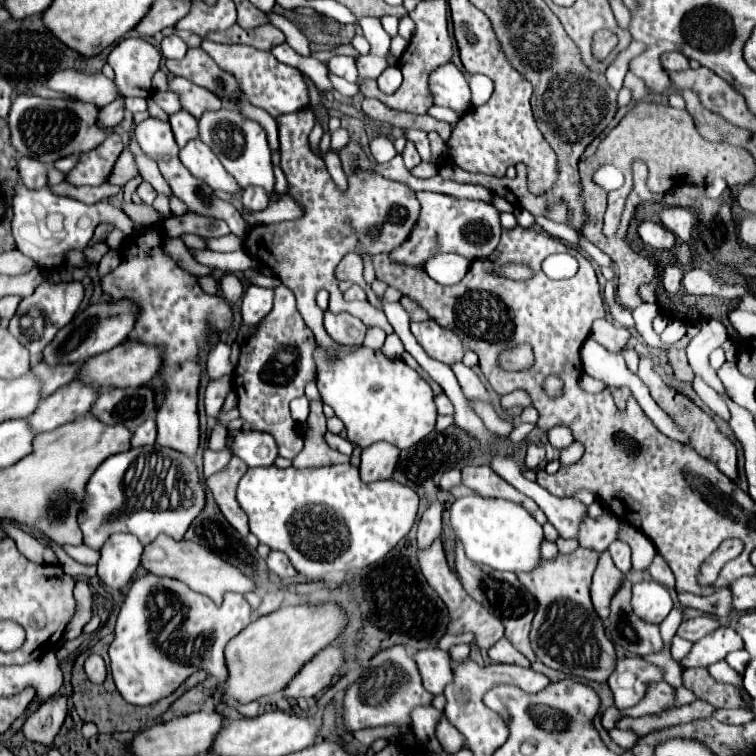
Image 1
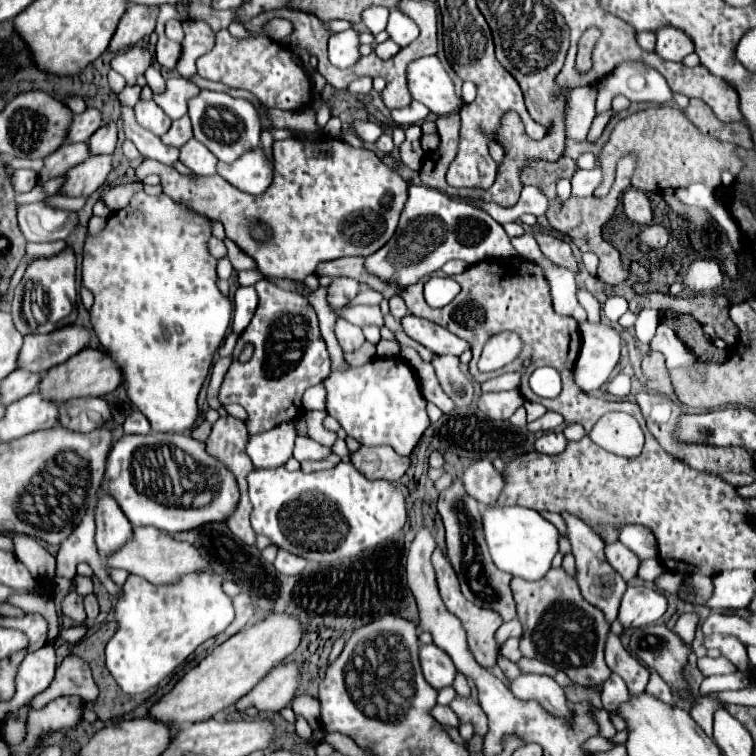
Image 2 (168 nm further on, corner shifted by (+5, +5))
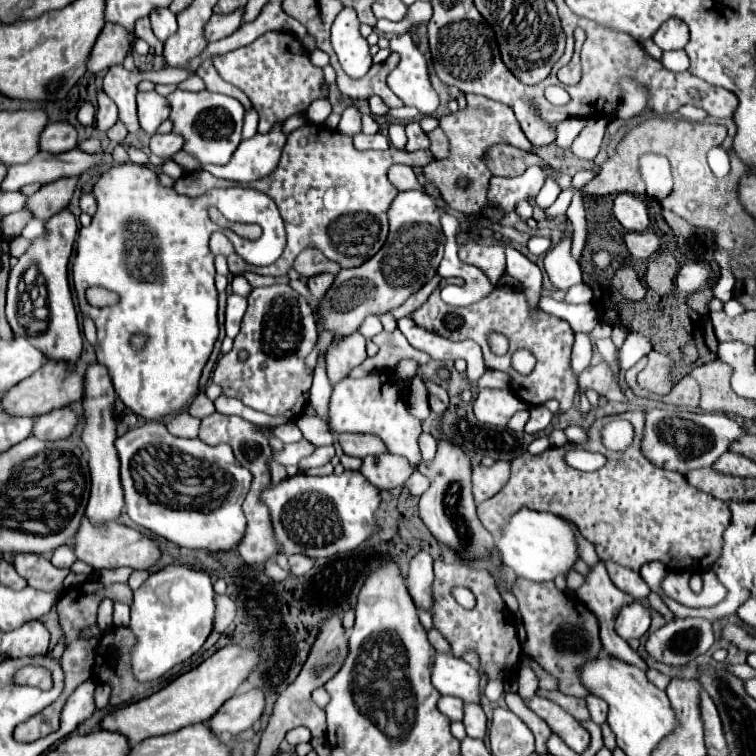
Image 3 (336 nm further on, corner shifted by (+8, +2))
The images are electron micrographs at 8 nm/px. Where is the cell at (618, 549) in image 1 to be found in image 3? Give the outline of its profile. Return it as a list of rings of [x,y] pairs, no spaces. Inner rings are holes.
[[[608,561],[608,563],[604,563],[604,565],[606,565],[606,571],[608,571],[612,583],[614,583],[620,591],[632,595],[634,599],[646,599],[646,597],[648,597],[650,589],[644,585],[644,579],[640,577],[638,571],[632,571],[632,569],[628,569],[628,567],[616,565],[616,563],[612,563],[612,561]]]

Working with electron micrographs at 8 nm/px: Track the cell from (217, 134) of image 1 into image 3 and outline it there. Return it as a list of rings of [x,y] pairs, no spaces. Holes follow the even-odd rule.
[[[176,89],[174,93],[168,95],[172,113],[170,113],[170,121],[172,121],[172,133],[178,133],[184,137],[184,151],[194,155],[202,165],[206,163],[216,163],[216,165],[224,165],[230,161],[232,153],[236,151],[236,147],[240,145],[242,137],[242,121],[244,121],[244,107],[240,101],[236,101],[234,97],[228,95],[220,95],[220,93],[210,93],[210,91],[180,91]]]

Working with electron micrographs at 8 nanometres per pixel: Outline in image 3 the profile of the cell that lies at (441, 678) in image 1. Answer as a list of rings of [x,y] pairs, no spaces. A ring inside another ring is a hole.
[[[452,653],[436,655],[432,669],[432,683],[442,695],[454,695],[468,703],[480,705],[480,673],[464,659],[452,657]]]

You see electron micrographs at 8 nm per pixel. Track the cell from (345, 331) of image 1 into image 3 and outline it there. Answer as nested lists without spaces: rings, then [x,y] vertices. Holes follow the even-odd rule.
[[[354,333],[352,337],[344,337],[344,341],[332,343],[326,353],[326,373],[332,383],[340,383],[348,377],[348,373],[358,367],[366,359],[366,341],[360,333]]]

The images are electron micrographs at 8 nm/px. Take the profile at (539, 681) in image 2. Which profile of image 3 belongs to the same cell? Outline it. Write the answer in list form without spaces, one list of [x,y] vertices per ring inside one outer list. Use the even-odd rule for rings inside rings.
[[[534,695],[530,701],[526,701],[526,705],[536,715],[540,715],[552,727],[552,733],[558,733],[566,741],[566,745],[572,747],[576,753],[584,753],[588,749],[590,733],[576,719],[564,713],[564,709],[560,709],[556,703]]]

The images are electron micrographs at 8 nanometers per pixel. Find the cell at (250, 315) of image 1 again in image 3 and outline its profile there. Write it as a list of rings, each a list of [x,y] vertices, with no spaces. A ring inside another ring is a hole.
[[[228,295],[224,327],[226,327],[226,335],[232,337],[232,339],[240,331],[240,321],[242,321],[244,309],[246,309],[246,299],[244,297],[240,297],[240,295]]]

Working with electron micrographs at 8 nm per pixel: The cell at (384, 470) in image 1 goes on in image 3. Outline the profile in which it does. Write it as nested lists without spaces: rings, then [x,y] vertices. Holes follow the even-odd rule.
[[[384,453],[384,455],[370,455],[364,459],[360,473],[378,489],[394,489],[402,487],[406,479],[414,473],[414,467],[404,461],[404,457]]]

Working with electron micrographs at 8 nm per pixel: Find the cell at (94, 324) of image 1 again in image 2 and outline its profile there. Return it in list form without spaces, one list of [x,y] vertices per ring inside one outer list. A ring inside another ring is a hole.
[[[71,324],[57,328],[51,334],[25,336],[19,354],[19,368],[47,372],[49,368],[63,364],[73,354],[87,348],[91,342],[91,334],[91,328]]]

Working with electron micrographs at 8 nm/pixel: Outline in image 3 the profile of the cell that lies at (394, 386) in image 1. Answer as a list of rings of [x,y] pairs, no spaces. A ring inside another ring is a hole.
[[[392,373],[370,375],[362,379],[346,377],[336,385],[328,405],[328,423],[336,433],[376,433],[388,445],[388,451],[402,455],[416,467],[422,457],[418,449],[418,435],[422,433],[420,419],[412,417],[402,399],[404,381]]]

